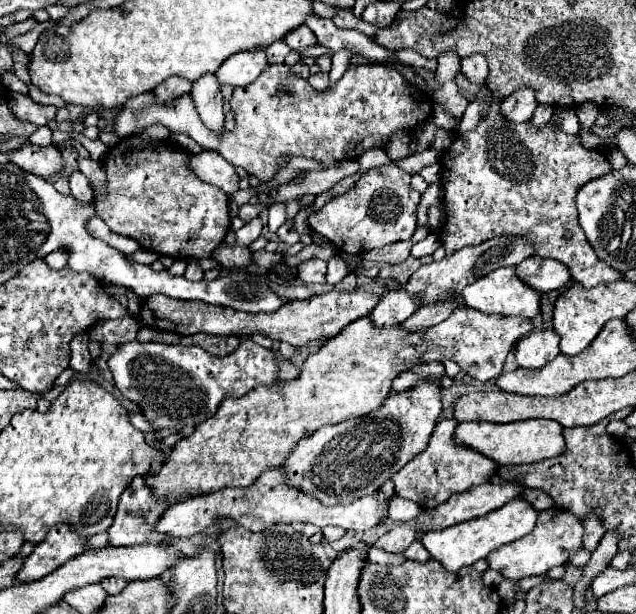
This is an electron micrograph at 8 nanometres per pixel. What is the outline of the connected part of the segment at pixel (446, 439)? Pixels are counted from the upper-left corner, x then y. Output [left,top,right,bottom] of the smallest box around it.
[393,419,497,509]

